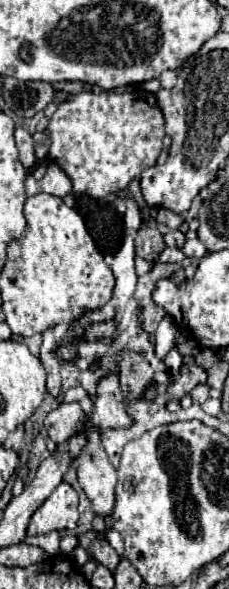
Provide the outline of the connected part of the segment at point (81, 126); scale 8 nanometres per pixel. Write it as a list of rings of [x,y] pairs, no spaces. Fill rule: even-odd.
[[[83,91],[83,93],[71,96],[57,107],[57,111],[53,113],[49,121],[47,133],[51,137],[49,157],[69,175],[73,183],[73,193],[103,199],[109,193],[127,189],[131,179],[139,177],[143,169],[157,163],[157,157],[163,147],[165,123],[163,123],[163,113],[153,93],[147,93],[147,91],[123,91],[123,93]]]

